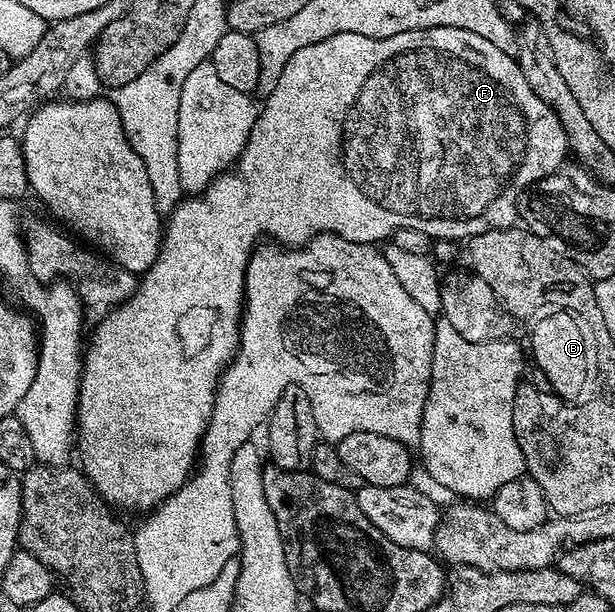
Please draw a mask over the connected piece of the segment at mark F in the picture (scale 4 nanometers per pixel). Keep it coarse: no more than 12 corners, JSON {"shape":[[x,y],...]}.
{"shape":[[454,26],[302,46],[95,325],[84,475],[197,463],[262,238],[464,242],[565,167]]}

